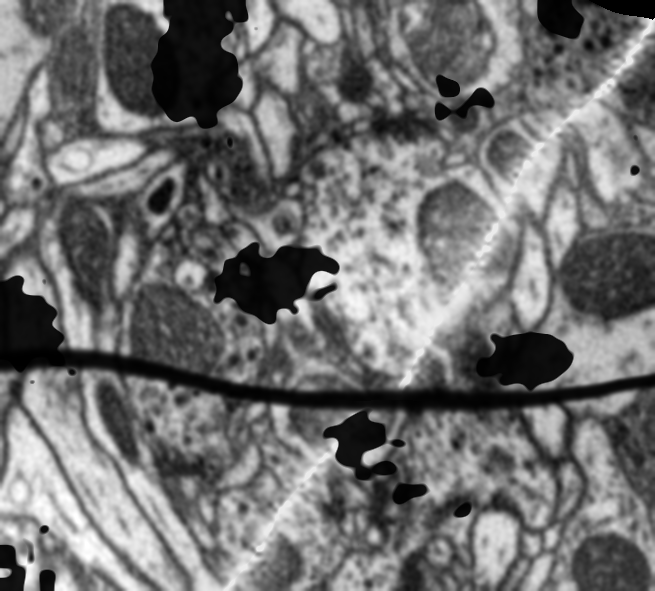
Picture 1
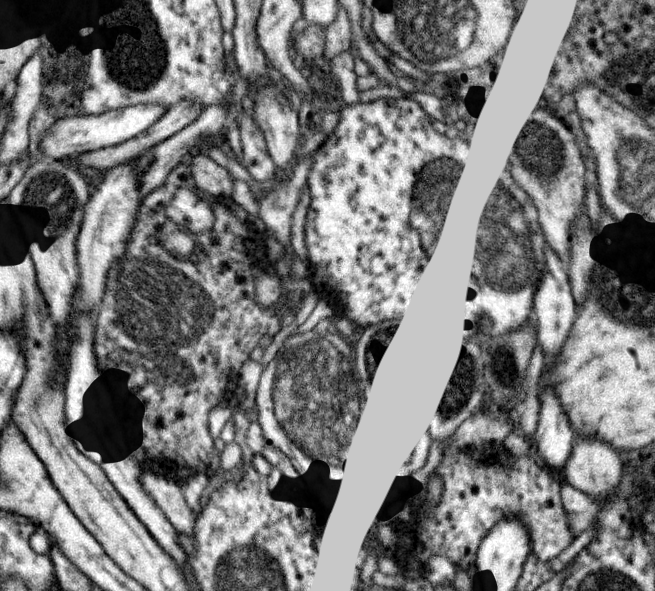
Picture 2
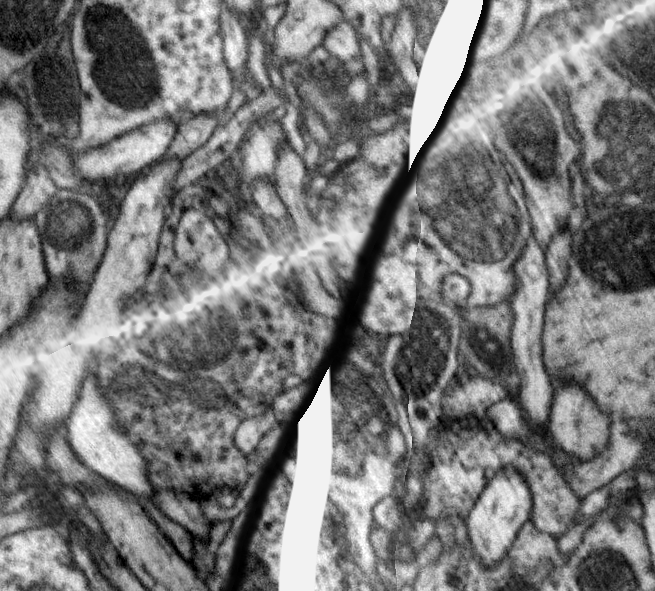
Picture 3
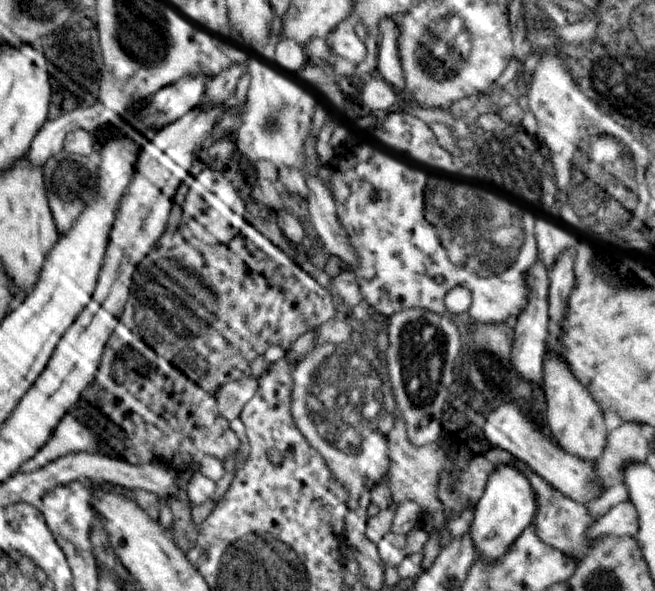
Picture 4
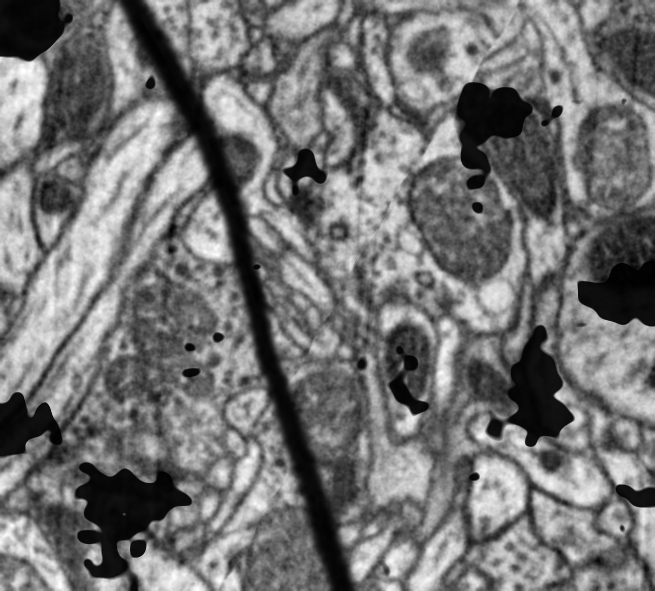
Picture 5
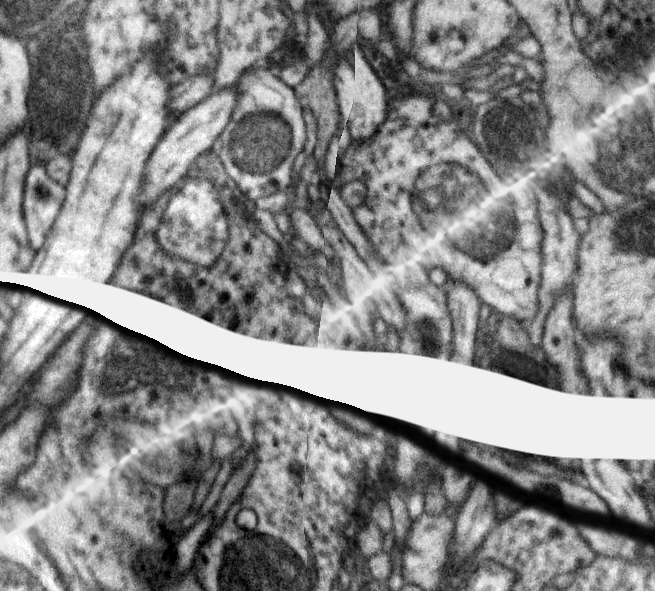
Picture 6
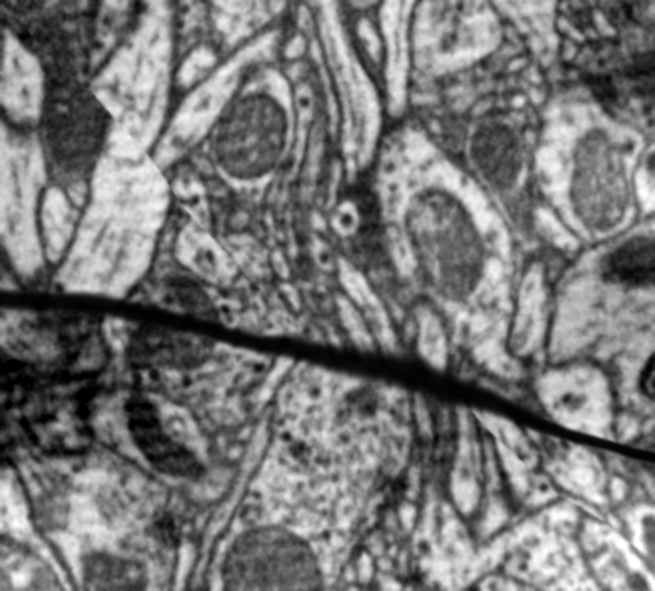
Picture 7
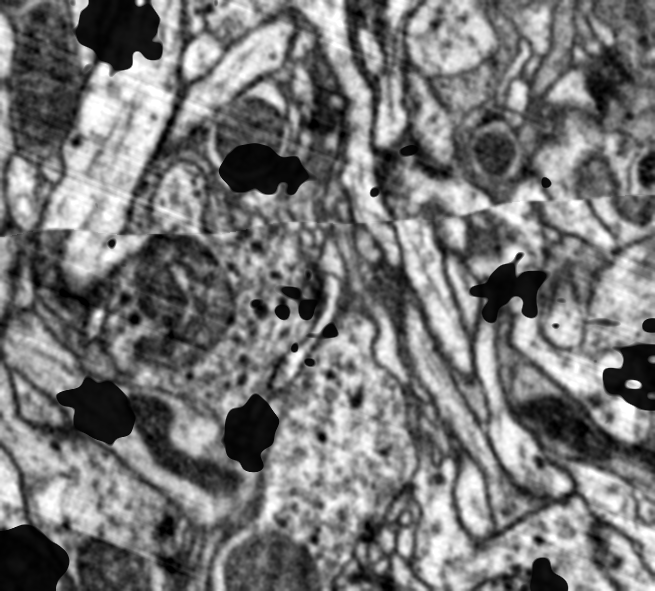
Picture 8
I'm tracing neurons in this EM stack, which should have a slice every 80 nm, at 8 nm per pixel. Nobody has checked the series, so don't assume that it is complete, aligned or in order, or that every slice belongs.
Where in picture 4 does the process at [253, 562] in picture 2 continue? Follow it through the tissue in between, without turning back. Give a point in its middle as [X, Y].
[269, 550]

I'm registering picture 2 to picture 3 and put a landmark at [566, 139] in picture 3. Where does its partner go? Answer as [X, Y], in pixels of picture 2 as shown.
[579, 170]

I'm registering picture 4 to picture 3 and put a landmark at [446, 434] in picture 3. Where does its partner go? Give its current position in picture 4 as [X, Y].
[443, 448]

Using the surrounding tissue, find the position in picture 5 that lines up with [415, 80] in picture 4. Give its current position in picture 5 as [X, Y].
[402, 81]

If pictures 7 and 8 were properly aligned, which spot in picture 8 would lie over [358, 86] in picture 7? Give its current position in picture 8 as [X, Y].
[355, 90]

